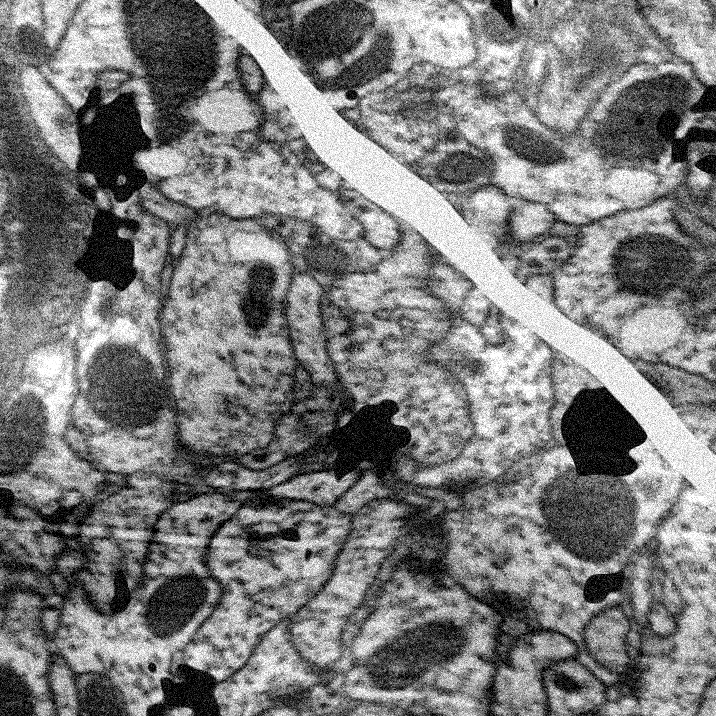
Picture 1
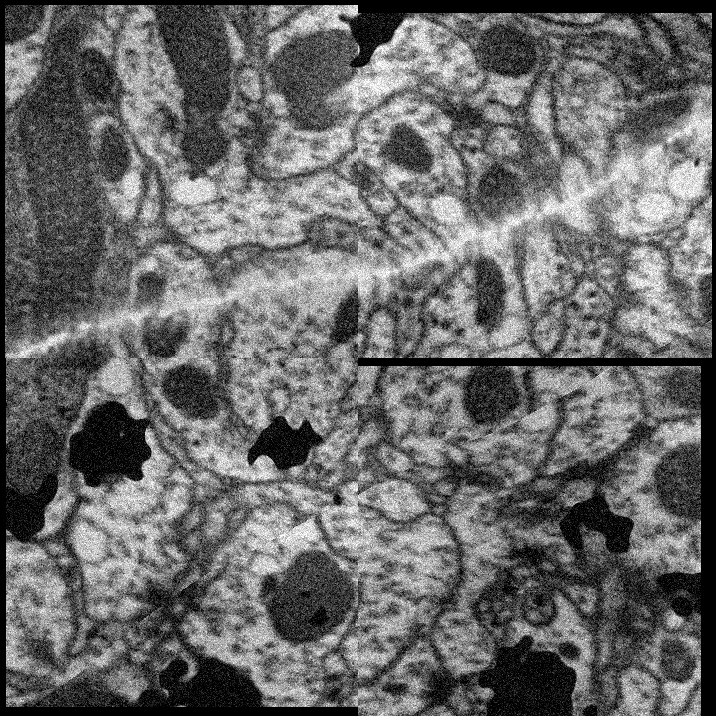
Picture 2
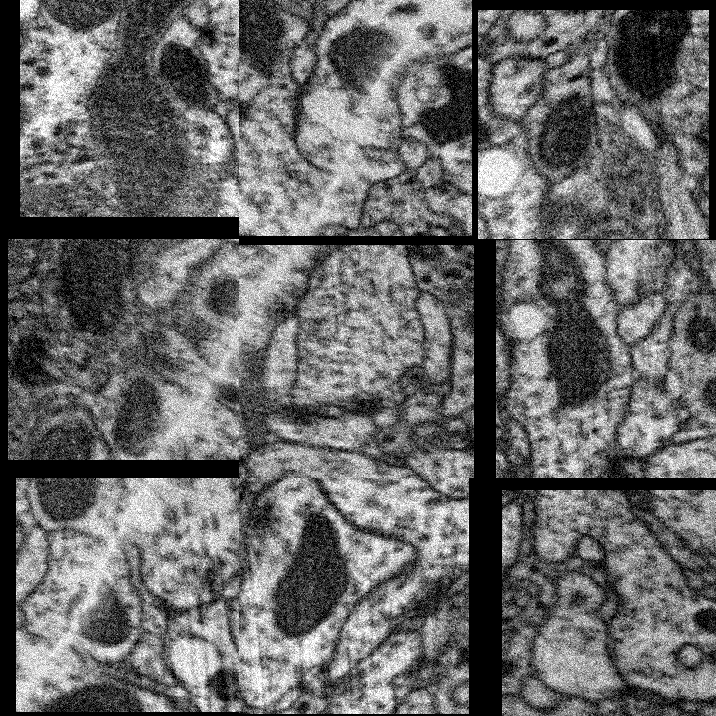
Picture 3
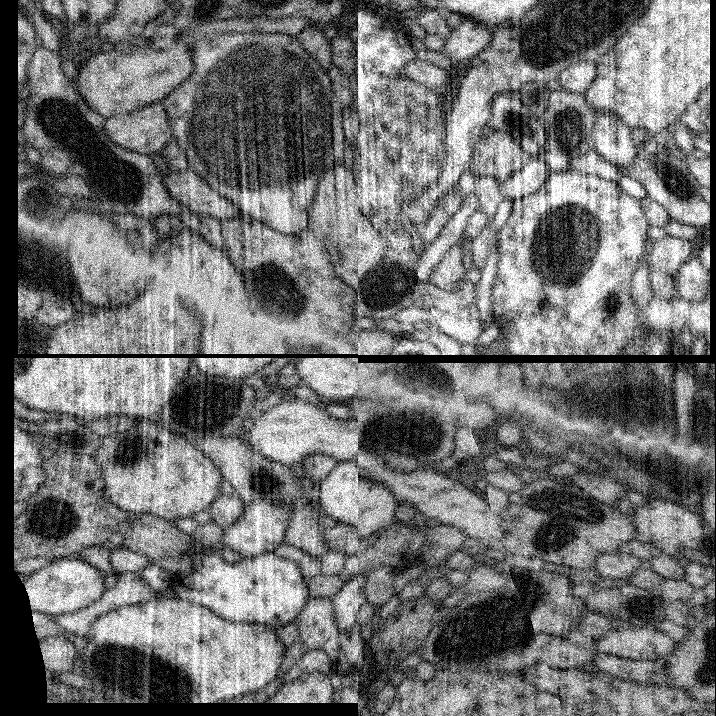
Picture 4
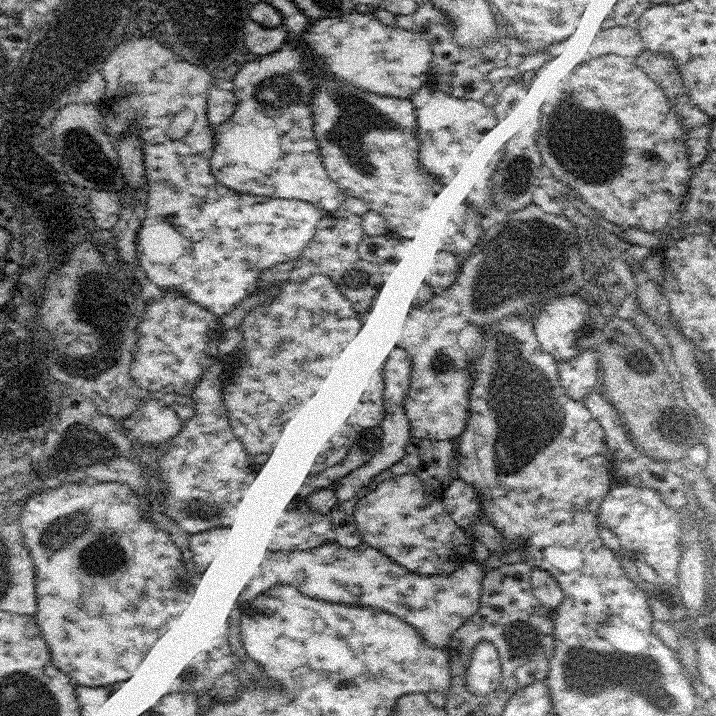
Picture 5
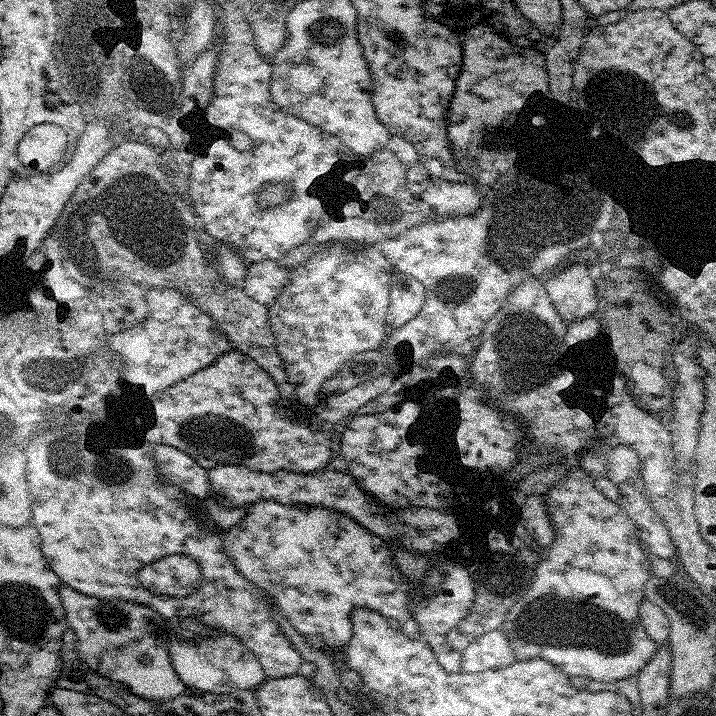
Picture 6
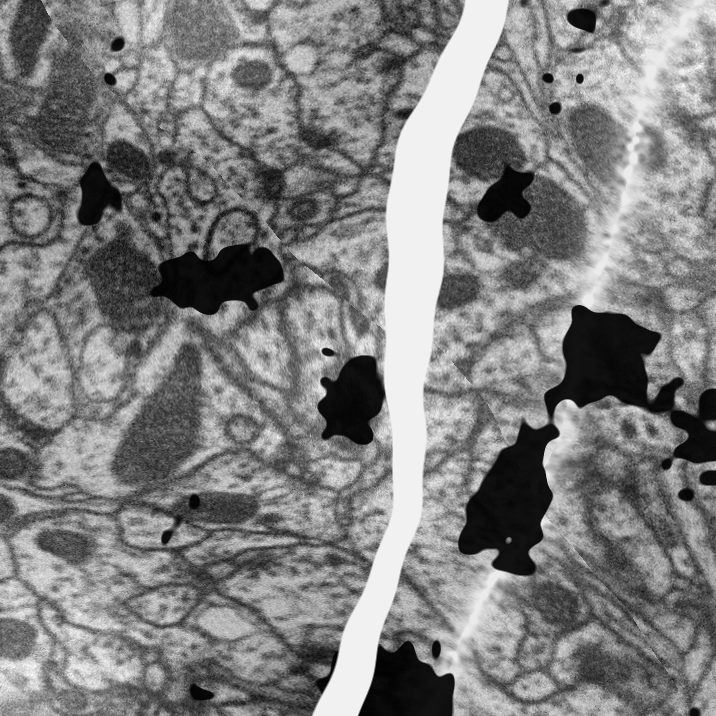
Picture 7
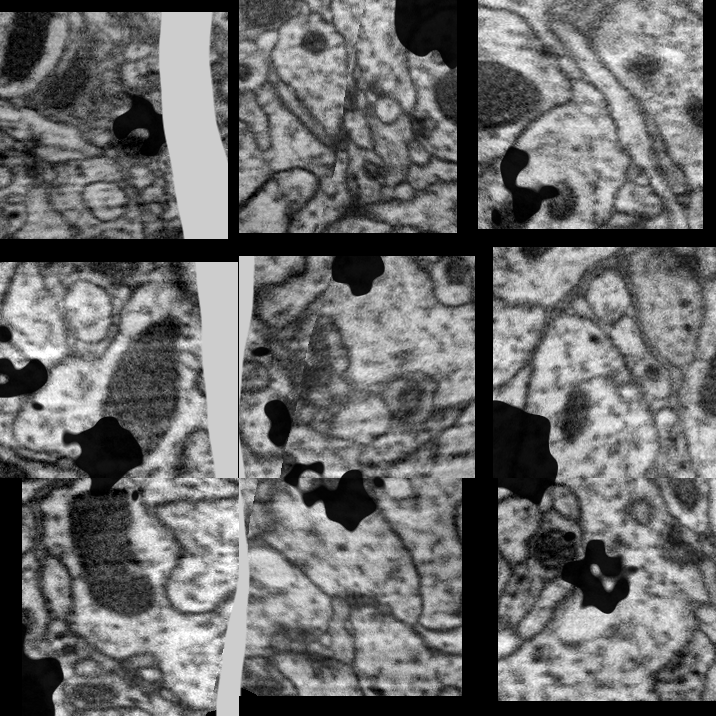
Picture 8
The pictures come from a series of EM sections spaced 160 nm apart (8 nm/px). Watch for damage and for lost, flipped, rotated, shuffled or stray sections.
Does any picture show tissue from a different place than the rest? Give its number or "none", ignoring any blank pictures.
4

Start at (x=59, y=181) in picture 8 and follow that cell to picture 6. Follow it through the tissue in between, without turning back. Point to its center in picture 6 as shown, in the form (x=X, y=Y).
(x=125, y=223)

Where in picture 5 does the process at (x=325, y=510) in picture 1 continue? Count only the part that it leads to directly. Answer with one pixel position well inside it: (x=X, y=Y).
(x=437, y=607)

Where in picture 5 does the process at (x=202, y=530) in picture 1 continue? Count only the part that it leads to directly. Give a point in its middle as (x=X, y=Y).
(x=340, y=667)

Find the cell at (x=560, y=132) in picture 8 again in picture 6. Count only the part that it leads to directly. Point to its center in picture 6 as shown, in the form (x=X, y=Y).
(x=541, y=210)

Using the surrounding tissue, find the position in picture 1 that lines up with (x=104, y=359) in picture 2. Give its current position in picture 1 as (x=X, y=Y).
(x=41, y=339)

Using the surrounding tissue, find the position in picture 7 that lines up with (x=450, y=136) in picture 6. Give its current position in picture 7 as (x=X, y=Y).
(x=389, y=142)

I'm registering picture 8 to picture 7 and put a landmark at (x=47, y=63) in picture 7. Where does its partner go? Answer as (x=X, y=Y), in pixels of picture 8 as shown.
(x=54, y=33)

